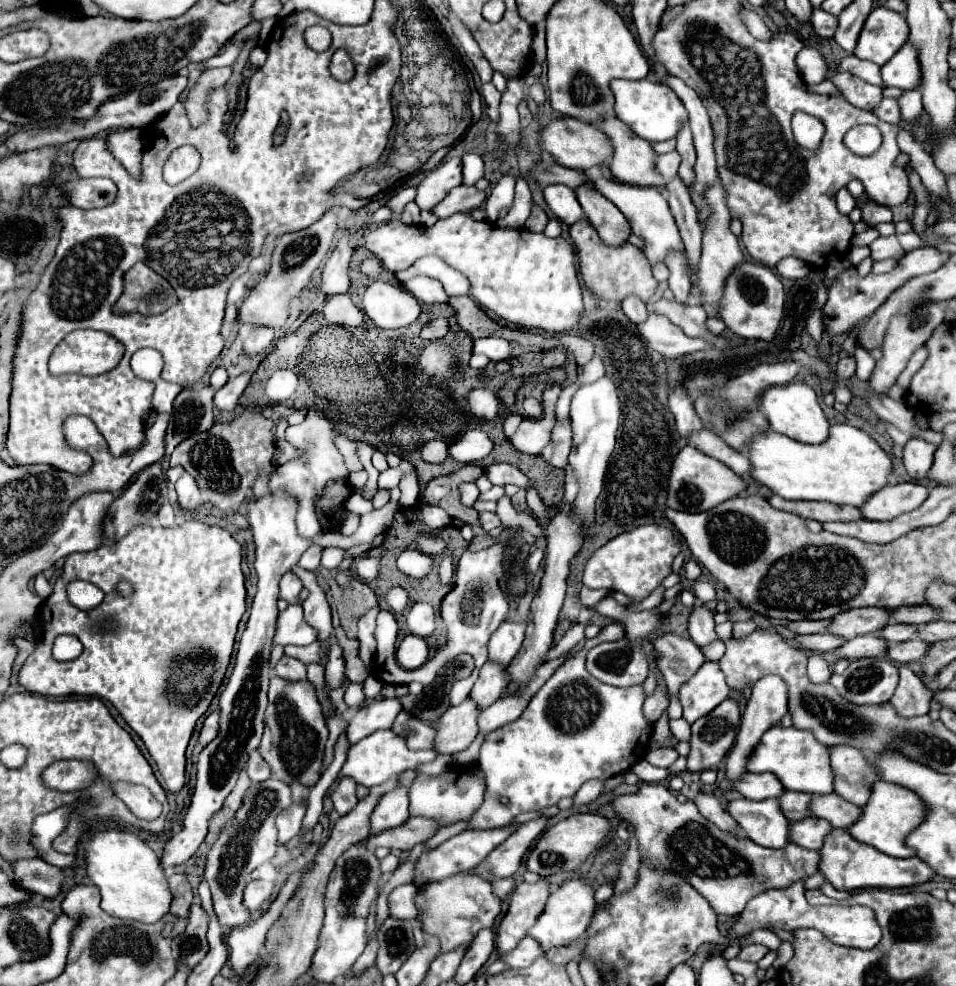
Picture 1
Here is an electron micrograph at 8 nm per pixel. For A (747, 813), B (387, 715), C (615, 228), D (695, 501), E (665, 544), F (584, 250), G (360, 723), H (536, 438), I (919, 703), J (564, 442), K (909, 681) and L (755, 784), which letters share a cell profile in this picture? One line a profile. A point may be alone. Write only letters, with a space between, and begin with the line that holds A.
A
B G
C
D
E
F
H
I K
J
L

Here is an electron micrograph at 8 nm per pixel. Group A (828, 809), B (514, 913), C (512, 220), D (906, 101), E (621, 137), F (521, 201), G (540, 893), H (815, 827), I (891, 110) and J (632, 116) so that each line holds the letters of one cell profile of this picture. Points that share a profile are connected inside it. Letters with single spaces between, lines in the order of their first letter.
A
B G
C F
D
E
H
I
J

